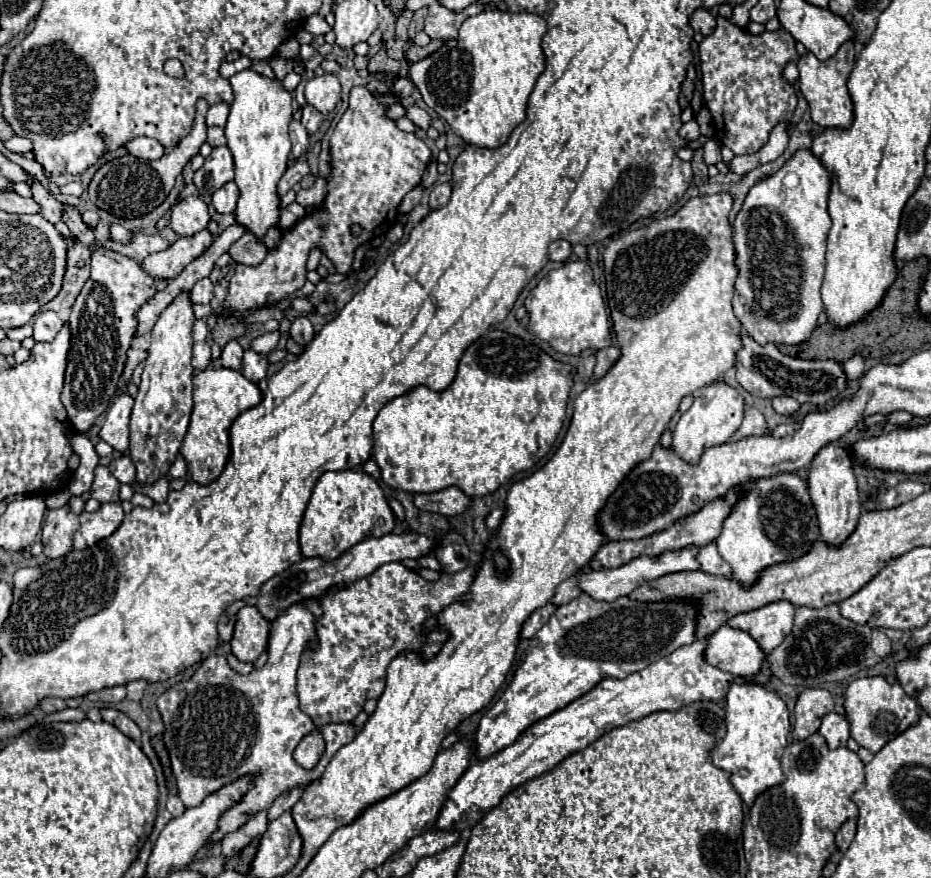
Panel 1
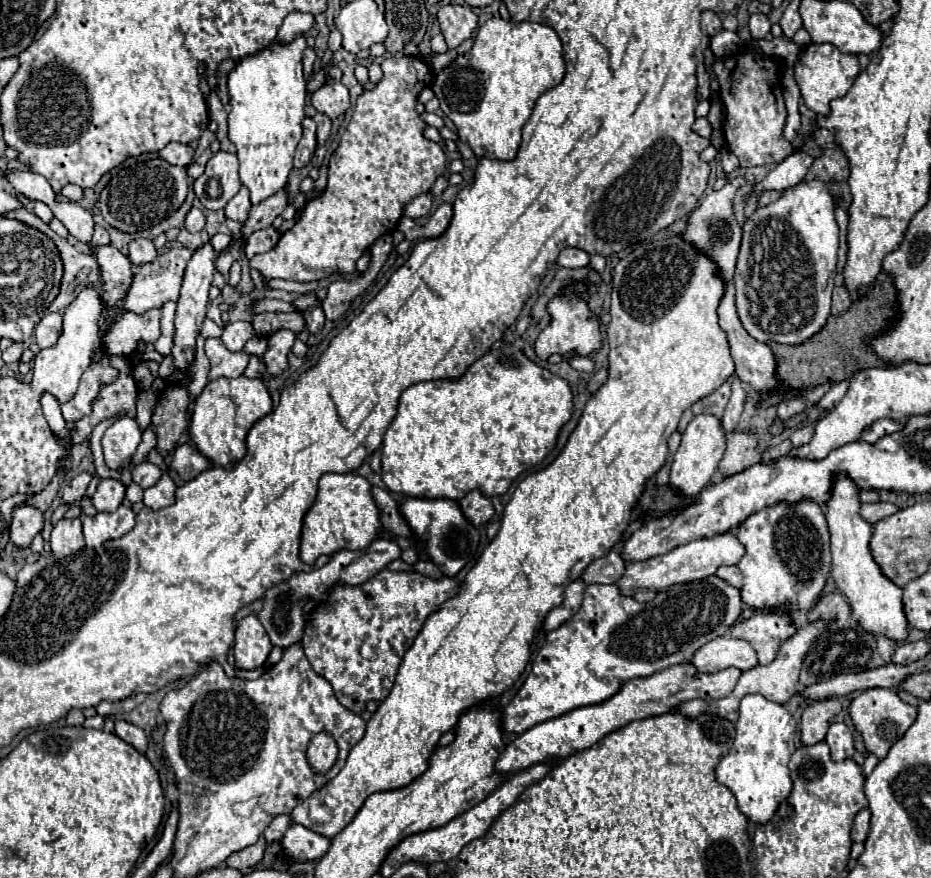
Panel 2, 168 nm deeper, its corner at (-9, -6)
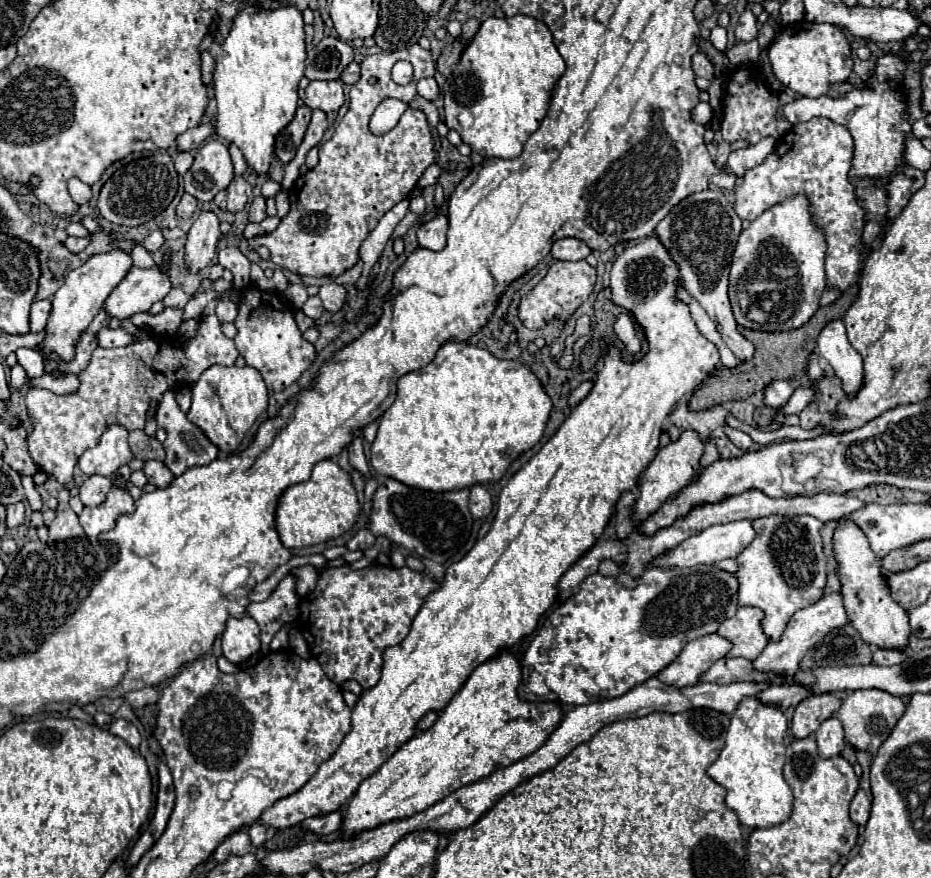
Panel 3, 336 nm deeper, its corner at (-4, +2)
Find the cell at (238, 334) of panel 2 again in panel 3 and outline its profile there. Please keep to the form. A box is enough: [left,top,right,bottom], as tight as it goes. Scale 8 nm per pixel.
[216,291,238,323]

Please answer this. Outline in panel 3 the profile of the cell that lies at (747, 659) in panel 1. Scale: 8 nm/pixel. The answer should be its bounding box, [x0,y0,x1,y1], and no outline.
[658,633,732,687]

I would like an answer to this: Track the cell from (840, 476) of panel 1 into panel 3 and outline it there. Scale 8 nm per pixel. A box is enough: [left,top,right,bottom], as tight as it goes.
[834,519,910,649]

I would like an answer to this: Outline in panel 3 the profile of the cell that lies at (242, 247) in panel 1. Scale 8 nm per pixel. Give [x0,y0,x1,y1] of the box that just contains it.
[248,195,266,223]

